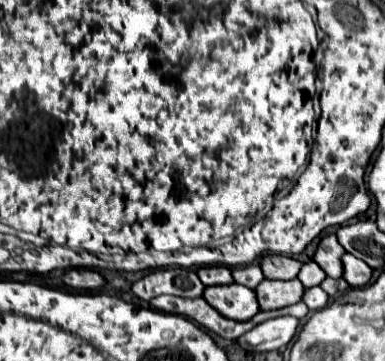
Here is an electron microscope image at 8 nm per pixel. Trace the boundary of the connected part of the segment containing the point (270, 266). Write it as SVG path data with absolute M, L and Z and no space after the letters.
M267 253L261 257L259 267L265 275L265 279L293 279L297 277L297 271L301 269L301 261L285 255L273 255Z

